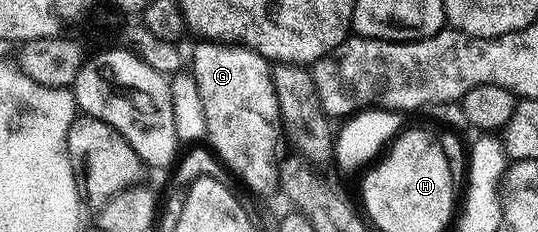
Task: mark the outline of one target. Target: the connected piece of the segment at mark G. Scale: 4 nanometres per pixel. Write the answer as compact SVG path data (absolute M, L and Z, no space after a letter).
M215 42L197 43L192 52L190 71L198 82L198 95L202 98L202 114L206 116L206 137L211 151L222 161L233 177L256 192L276 192L281 165L276 165L276 155L282 144L282 125L278 108L278 94L272 81L272 64L250 48Z

